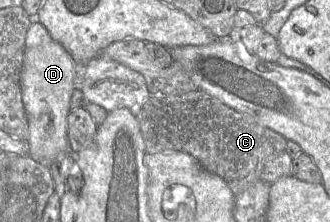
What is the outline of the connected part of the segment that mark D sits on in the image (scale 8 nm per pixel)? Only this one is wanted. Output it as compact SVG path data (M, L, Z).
M37 18L32 19L25 40L25 52L20 77L22 101L24 104L28 126L29 156L36 162L50 167L55 158L61 152L70 150L67 136L67 117L70 108L72 92L75 88L76 64L68 51L49 34L45 26L38 22Z

